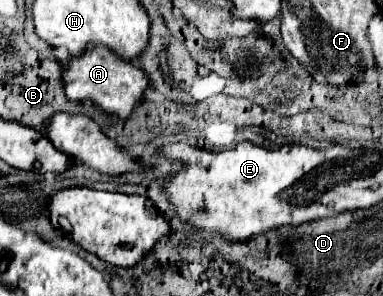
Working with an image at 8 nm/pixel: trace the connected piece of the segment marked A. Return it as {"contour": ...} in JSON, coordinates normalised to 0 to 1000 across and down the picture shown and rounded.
{"contour":[[[227,159],[222,186],[185,193],[180,213],[164,226],[159,267],[180,341],[232,334],[269,375],[300,382],[316,402],[332,402],[347,382],[347,361],[373,334],[373,314],[389,294],[389,267],[363,226],[342,220],[311,186],[295,186],[295,172],[285,172],[279,159]]]}

